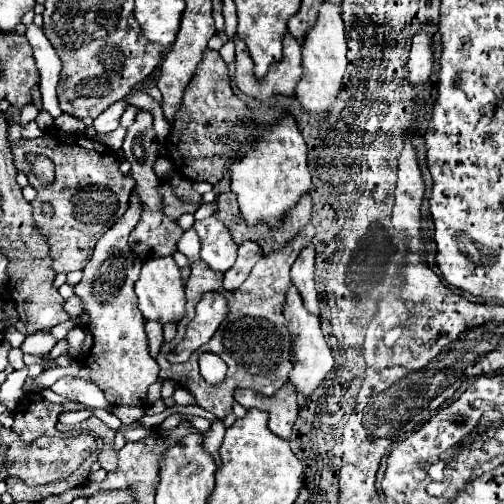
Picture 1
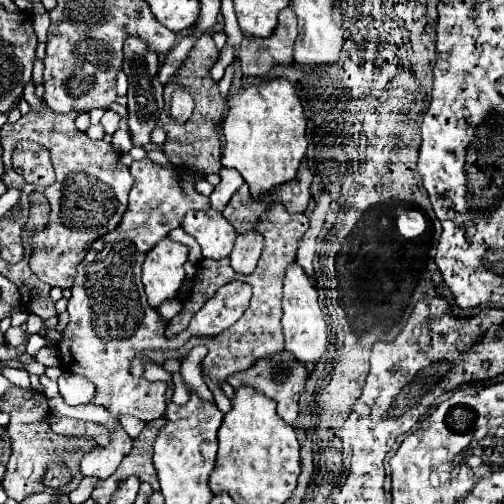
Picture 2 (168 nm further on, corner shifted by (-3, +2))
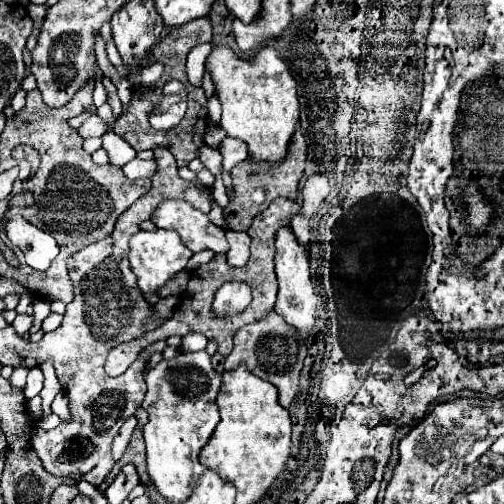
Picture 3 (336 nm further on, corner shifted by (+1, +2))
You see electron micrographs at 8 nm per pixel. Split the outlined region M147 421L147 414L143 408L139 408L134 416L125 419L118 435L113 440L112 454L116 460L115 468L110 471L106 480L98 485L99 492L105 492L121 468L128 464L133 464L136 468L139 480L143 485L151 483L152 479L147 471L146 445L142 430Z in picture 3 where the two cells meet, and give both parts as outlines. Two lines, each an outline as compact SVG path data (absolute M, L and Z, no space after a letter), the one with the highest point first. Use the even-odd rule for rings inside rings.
M139 408L134 417L137 418L138 423L134 427L131 441L129 442L127 449L125 449L123 456L121 456L121 459L115 462L115 468L110 471L106 480L103 480L103 483L98 485L97 489L99 492L105 492L107 487L111 485L115 476L119 474L121 468L128 464L133 464L136 468L139 480L143 485L149 485L152 481L151 476L149 476L149 472L147 471L146 445L142 430L145 423L148 421L147 414L143 408Z
M134 416L128 417L121 425L119 433L115 436L112 445L112 454L116 461L121 459L125 449L127 449L129 442L131 441L131 435L133 434L134 427L137 425L138 420Z

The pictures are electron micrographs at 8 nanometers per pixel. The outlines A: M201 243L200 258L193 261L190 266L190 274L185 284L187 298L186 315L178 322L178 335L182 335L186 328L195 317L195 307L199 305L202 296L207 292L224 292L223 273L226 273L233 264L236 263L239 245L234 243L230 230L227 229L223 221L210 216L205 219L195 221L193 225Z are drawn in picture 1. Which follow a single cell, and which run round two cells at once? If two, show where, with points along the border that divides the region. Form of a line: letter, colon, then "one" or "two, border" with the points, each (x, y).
A: two, border (200, 258), (210, 268), (222, 274)

